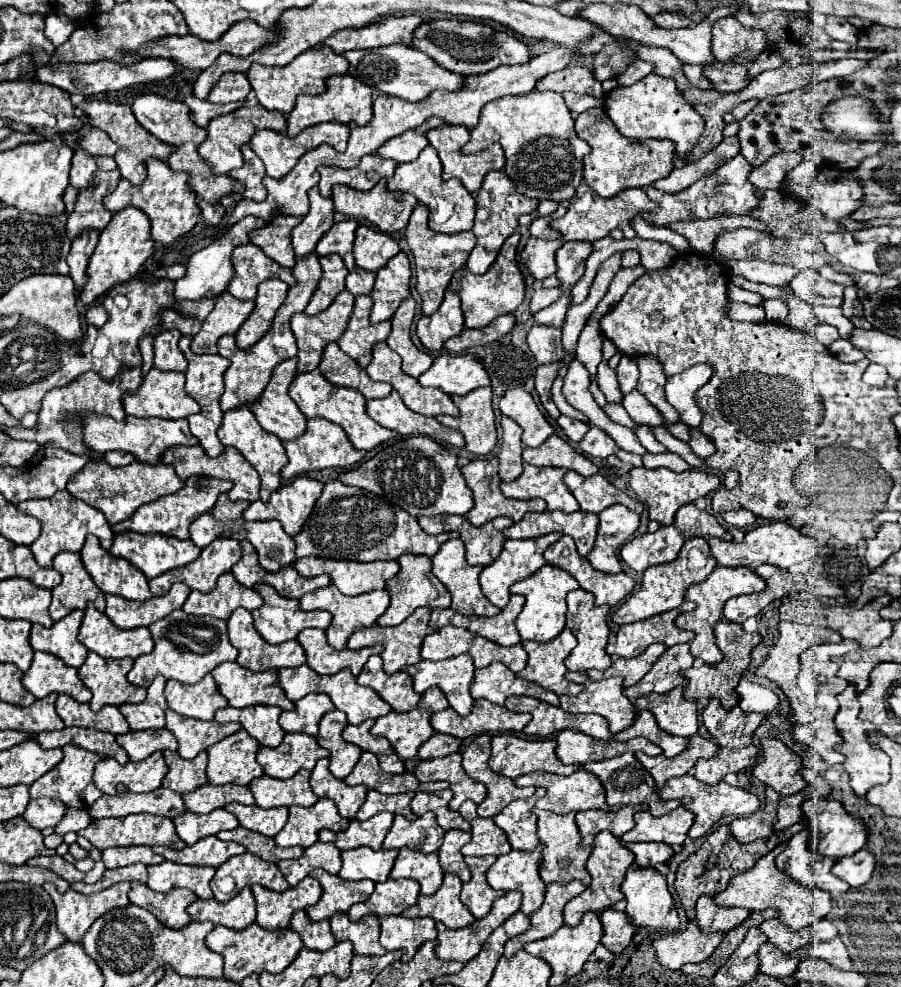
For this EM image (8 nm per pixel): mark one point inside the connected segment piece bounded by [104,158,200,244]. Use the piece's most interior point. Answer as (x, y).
(165, 195)

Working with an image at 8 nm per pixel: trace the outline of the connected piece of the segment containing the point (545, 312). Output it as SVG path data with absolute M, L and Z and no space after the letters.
M560 298L558 302L554 302L552 306L540 310L534 314L534 320L538 324L548 324L548 326L556 326L560 328L564 324L564 316L566 310L570 308L570 298Z

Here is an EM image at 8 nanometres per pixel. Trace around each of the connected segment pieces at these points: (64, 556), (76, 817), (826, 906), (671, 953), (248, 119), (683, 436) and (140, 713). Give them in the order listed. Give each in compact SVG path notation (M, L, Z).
M60 552L54 556L54 568L62 574L62 582L52 590L50 616L52 620L60 620L68 616L72 610L84 610L88 602L96 602L100 596L100 610L104 610L104 592L94 584L92 576L86 572L80 554L76 552Z
M68 808L66 810L66 816L62 818L62 822L54 828L54 832L56 834L60 834L60 836L64 836L64 834L68 834L68 832L80 832L80 830L84 830L88 824L90 824L90 814L88 814L88 810L74 810L74 808Z
M778 844L778 848L774 848L772 852L762 856L748 872L734 876L730 886L724 892L714 896L714 904L716 906L728 906L728 908L742 906L750 912L760 912L760 910L766 910L766 908L774 908L780 914L780 922L786 924L794 932L826 918L830 908L832 908L832 896L828 892L822 892L822 890L808 890L808 888L796 884L794 880L786 878L786 874L780 872L774 864L774 858L782 852L782 848L786 848L786 844Z
M694 922L688 924L684 932L668 934L652 942L656 950L656 958L662 966L670 970L680 970L688 962L702 962L706 960L714 948L722 942L722 932L702 934Z
M254 104L254 106L242 106L238 108L236 112L230 112L226 116L218 116L214 118L210 124L208 124L208 136L206 140L198 146L198 152L200 156L208 162L208 166L212 168L214 174L228 174L230 170L234 168L240 168L244 164L244 158L242 158L242 152L240 148L250 142L250 138L258 132L258 130L264 130L264 128L270 128L270 130L276 130L280 134L286 132L286 116L282 112L270 112L266 110L264 106L260 104Z
M682 422L668 424L668 430L670 430L670 432L672 432L672 436L676 436L678 440L684 440L684 442L688 442L688 440L690 440L690 430L688 430L688 426L686 426L686 424L682 424Z
M156 676L154 682L148 686L148 696L140 704L122 704L118 710L130 724L130 730L146 730L146 728L164 728L164 712L166 712L166 698L164 698L164 684L162 676Z

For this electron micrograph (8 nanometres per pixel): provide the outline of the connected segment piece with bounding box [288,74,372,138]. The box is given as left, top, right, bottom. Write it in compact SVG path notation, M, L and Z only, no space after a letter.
M340 74L330 76L326 80L326 92L316 96L298 96L294 110L288 114L288 136L298 136L304 128L320 124L320 122L342 122L342 124L368 124L372 120L372 88L362 84L360 80Z

